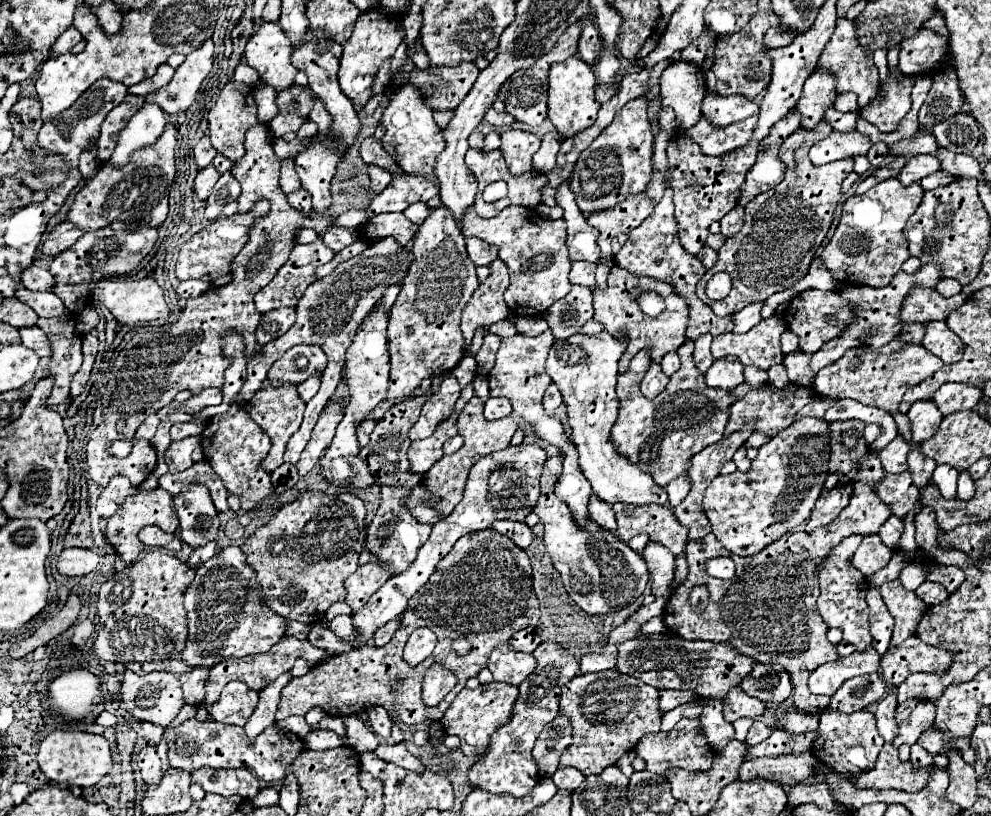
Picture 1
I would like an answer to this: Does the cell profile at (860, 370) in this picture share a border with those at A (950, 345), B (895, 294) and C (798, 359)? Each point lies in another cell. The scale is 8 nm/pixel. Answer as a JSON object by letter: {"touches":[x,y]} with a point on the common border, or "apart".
{"A":{"touches":[933,354]},"B":{"touches":[856,347]},"C":{"touches":[813,380]}}

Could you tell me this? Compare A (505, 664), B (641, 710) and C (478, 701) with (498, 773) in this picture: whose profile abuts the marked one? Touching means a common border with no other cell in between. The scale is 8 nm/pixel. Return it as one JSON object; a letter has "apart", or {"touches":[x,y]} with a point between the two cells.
{"A":{"touches":[533,670]},"B":{"touches":[560,693]},"C":{"touches":[503,724]}}

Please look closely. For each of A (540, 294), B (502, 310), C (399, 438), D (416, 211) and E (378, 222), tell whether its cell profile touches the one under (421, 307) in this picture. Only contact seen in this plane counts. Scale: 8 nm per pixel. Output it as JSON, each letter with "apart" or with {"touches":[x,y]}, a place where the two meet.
{"A":{"touches":[461,231]},"B":{"touches":[461,318]},"C":{"touches":[410,395]},"D":{"touches":[425,218]},"E":{"touches":[414,235]}}

